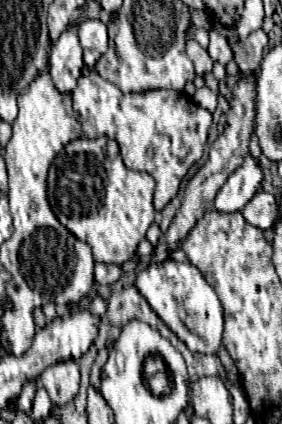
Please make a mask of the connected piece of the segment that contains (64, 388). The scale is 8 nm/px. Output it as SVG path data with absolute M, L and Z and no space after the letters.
M74 359L60 361L42 371L40 381L48 391L54 405L64 405L78 393L80 385L80 367Z

